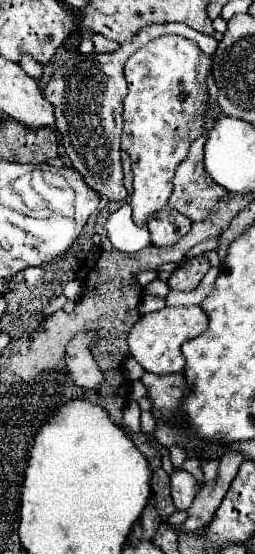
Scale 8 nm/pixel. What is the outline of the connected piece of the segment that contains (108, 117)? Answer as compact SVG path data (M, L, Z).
M180 23L150 25L142 29L130 43L120 45L120 49L114 53L104 53L104 55L90 53L90 55L76 55L68 59L62 67L54 71L50 83L44 89L46 101L50 101L54 107L56 129L62 135L62 147L68 153L72 167L82 175L82 179L90 189L94 189L100 197L108 201L124 201L128 195L122 183L122 165L120 165L122 101L128 91L124 79L124 63L142 45L168 33L182 35L190 41L196 41L200 51L204 51L206 55L214 55L218 47L218 41L214 37L202 35Z

